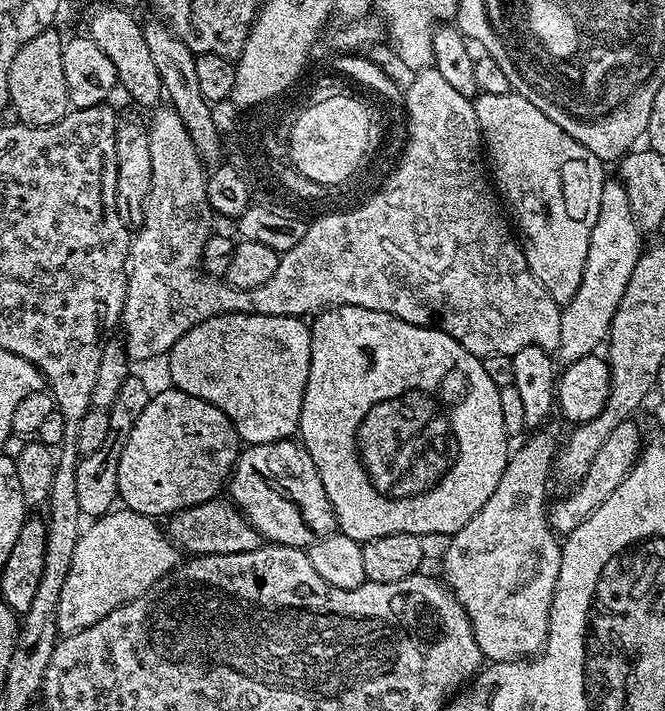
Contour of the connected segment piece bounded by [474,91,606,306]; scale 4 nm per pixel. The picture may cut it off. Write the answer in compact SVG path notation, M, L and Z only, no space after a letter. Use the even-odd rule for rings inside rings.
M481 92L475 97L474 103L490 179L503 203L507 207L509 204L516 215L515 227L522 241L526 262L534 278L542 282L546 294L550 294L556 304L569 304L574 294L578 294L582 270L586 266L590 234L594 230L594 222L598 222L598 202L602 202L602 186L606 179L605 161L594 158L594 154L590 154L582 142L574 142L574 138L570 138L562 126L557 126L552 119L546 118L546 114L542 114L534 102L522 98L517 92Z

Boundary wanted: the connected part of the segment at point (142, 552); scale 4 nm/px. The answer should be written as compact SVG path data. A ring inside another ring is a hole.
M126 507L107 512L105 516L95 517L92 524L83 529L78 538L78 546L74 546L74 558L70 562L70 574L66 574L66 582L62 585L62 598L58 602L58 618L56 627L64 636L74 634L78 630L86 630L94 626L110 610L118 610L126 602L146 594L154 582L158 582L177 564L182 556L175 544L168 539L155 519L132 512Z

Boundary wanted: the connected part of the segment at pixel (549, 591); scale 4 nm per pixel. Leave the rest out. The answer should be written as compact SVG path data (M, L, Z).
M536 430L531 433L532 436L528 441L525 442L524 445L521 446L520 449L513 451L508 458L508 465L506 466L506 470L502 474L502 478L498 482L498 490L494 490L494 494L490 494L490 498L486 502L486 506L482 506L482 510L478 510L478 514L474 514L474 518L470 518L470 522L466 522L466 526L462 526L462 530L458 530L457 532L453 532L451 535L452 541L450 542L450 550L446 550L446 554L444 555L442 561L442 567L444 567L444 573L442 573L442 579L445 584L447 584L449 590L451 590L455 596L456 600L459 602L462 607L464 607L464 613L468 616L468 621L470 622L470 626L472 627L472 633L474 634L474 638L478 642L478 646L480 647L480 655L483 657L485 661L488 662L499 662L501 660L519 660L521 658L531 658L543 649L544 643L546 642L546 638L548 637L548 623L550 622L550 606L552 605L552 599L554 598L554 586L558 582L558 570L562 566L562 558L560 557L560 549L562 547L561 541L558 539L557 533L554 531L551 524L548 522L548 508L546 505L549 503L550 495L548 496L548 480L550 484L550 477L554 472L554 461L556 459L556 453L558 451L558 440L555 440L554 437L551 436L550 433L544 432L545 430Z

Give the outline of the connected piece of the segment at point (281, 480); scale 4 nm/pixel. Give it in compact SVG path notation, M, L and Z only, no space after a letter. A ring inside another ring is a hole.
M295 439L245 447L236 460L236 467L232 469L226 492L229 492L227 495L231 503L260 531L261 537L273 544L285 544L291 548L307 550L318 538L337 531L336 515L330 506L330 498L326 498L326 486L322 486L322 478L318 478L318 466L314 466L314 458L310 458L303 443Z

